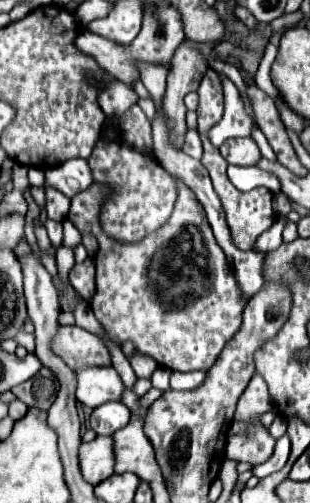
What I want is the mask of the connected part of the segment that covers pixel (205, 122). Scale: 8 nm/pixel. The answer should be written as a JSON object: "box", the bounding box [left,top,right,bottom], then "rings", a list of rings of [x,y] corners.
{"box":[197,69,223,139],"rings":[[[209,69],[205,73],[197,93],[199,93],[199,107],[197,107],[199,135],[203,139],[203,135],[223,117],[223,89],[215,71]]]}

